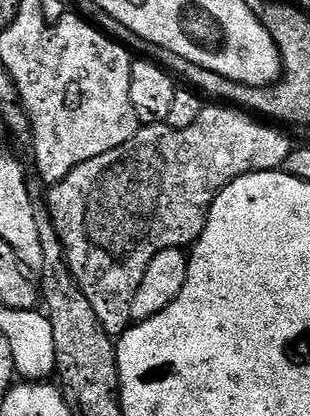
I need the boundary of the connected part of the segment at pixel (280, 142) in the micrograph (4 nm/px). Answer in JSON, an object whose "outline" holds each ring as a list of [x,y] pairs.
{"outline":[[[207,106],[204,107],[201,118],[197,118],[197,122],[193,122],[193,126],[185,126],[185,130],[173,130],[167,123],[142,125],[139,133],[133,138],[129,138],[129,142],[125,142],[125,146],[117,146],[117,150],[109,150],[109,154],[101,154],[97,158],[89,158],[89,162],[81,162],[81,166],[72,170],[65,179],[50,185],[46,189],[45,207],[49,210],[53,226],[63,243],[69,270],[73,274],[77,286],[81,286],[85,298],[89,298],[89,306],[93,306],[97,318],[101,318],[101,326],[105,326],[105,330],[112,338],[122,336],[133,323],[131,319],[133,297],[141,286],[141,278],[145,278],[145,270],[149,270],[149,262],[153,262],[153,258],[157,258],[157,254],[161,254],[161,250],[169,250],[170,248],[186,249],[188,246],[194,245],[205,230],[207,215],[217,198],[217,194],[221,194],[221,190],[225,190],[225,186],[229,186],[234,180],[245,174],[273,172],[282,169],[285,158],[289,158],[291,153],[293,141],[285,133],[278,132],[278,130],[283,130],[278,127],[275,127],[276,129],[271,127],[275,126],[267,122],[260,122],[254,115],[234,106]]]}

